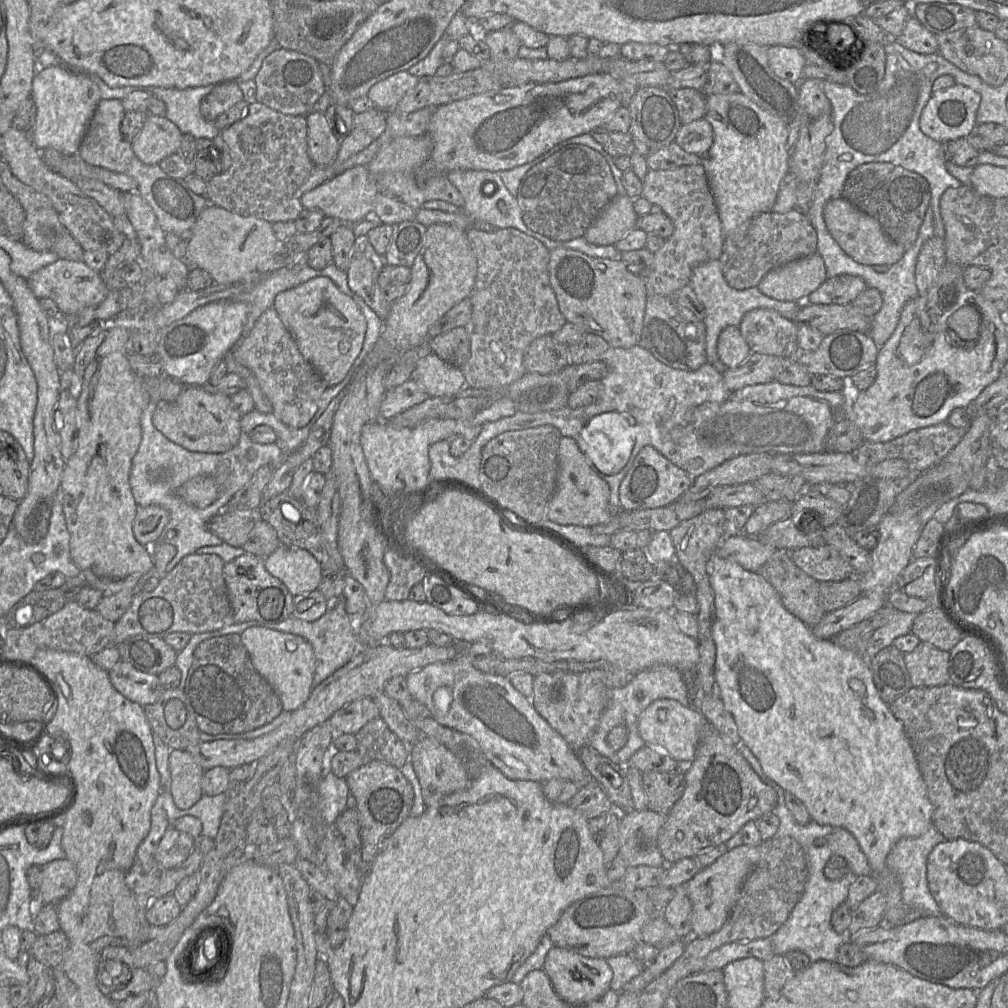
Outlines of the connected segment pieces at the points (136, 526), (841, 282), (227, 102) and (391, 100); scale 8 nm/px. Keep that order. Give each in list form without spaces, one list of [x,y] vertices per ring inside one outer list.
[[[158,505],[138,507],[133,522],[133,534],[141,544],[154,544],[170,518],[168,510]]]
[[[842,274],[827,278],[804,302],[811,305],[846,305],[852,303],[866,288],[867,285],[862,278]]]
[[[234,80],[223,81],[214,86],[214,88],[205,95],[200,103],[202,116],[211,122],[243,99],[243,93]]]
[[[408,70],[401,71],[374,84],[367,97],[373,102],[374,107],[389,113],[418,82],[419,78],[410,74]]]

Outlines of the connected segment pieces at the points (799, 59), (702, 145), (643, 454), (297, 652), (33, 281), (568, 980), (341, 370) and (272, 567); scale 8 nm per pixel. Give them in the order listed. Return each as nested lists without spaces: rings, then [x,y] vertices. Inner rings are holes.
[[[771,46],[768,48],[767,56],[769,66],[777,77],[792,84],[802,77],[806,61],[796,48]]]
[[[704,118],[682,124],[675,143],[687,153],[703,156],[713,144],[712,126]]]
[[[652,446],[643,447],[627,472],[619,489],[620,507],[623,511],[654,509],[678,500],[693,484],[694,479]]]
[[[260,626],[247,628],[240,637],[255,670],[277,693],[283,710],[292,712],[299,708],[312,691],[316,660],[311,644],[301,636]]]
[[[59,259],[35,271],[27,281],[38,299],[49,298],[54,301],[62,316],[71,316],[85,308],[98,305],[111,292],[103,282],[100,272],[91,269],[83,261]]]
[[[553,947],[545,959],[543,970],[556,993],[574,1006],[584,1006],[598,1000],[611,989],[613,971],[605,959],[590,958],[568,949]]]
[[[316,277],[279,293],[274,300],[273,308],[292,334],[303,357],[321,375],[327,387],[340,383],[361,352],[367,329],[366,319],[354,300],[340,291],[331,279]]]
[[[280,545],[264,558],[266,570],[278,578],[293,595],[317,590],[322,570],[316,558],[307,550]]]

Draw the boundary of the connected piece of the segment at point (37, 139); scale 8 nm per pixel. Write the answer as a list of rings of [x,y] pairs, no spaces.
[[[65,65],[46,67],[32,79],[31,98],[37,108],[36,121],[33,129],[26,132],[29,132],[33,144],[38,149],[53,148],[63,154],[78,154],[90,120],[102,99],[91,75]]]

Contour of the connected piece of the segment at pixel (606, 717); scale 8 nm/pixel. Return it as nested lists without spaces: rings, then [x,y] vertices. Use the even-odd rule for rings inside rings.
[[[656,665],[636,673],[626,686],[609,689],[606,707],[589,741],[589,745],[599,754],[609,759],[615,754],[621,762],[627,763],[635,752],[646,746],[638,731],[640,715],[652,702],[663,698],[676,700],[684,706],[693,706],[694,691],[689,680],[689,674],[685,674],[669,665]],[[620,724],[627,727],[628,739],[625,746],[615,752],[607,744],[606,737],[612,728]]]

